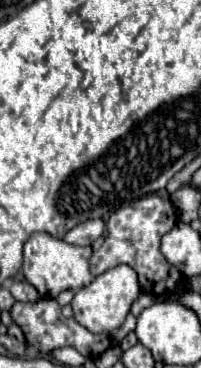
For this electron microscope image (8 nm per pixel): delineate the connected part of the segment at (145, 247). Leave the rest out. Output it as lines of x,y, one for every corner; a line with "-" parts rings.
146,195
126,207
120,207
114,215
108,219
108,237
104,239
102,247
94,251
90,259
90,271
92,275
100,275
100,271
106,271
108,267
116,267
116,263
130,265
140,279
140,287
144,293
166,293
176,291
180,287
176,281
180,279
180,273
174,265
168,265
164,255
160,253
160,239
164,233
168,233
176,225
176,209
170,203
168,197
162,195

